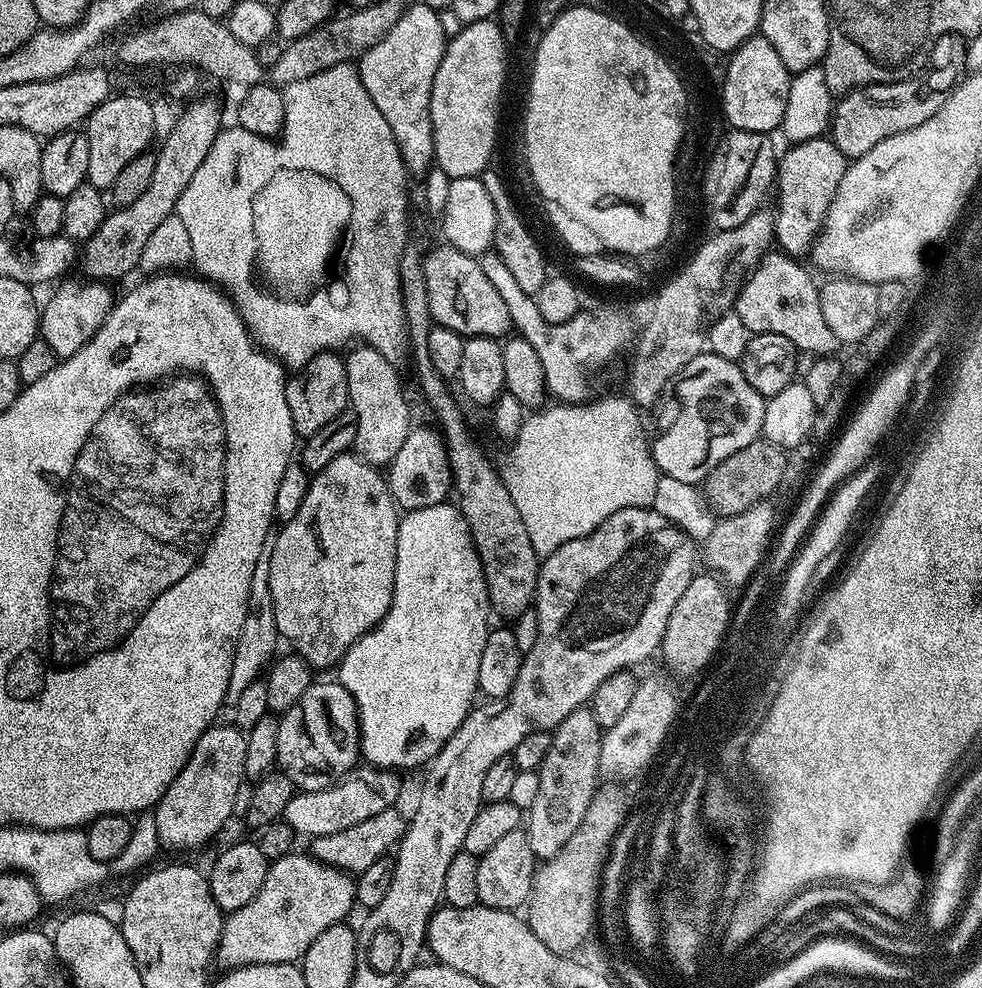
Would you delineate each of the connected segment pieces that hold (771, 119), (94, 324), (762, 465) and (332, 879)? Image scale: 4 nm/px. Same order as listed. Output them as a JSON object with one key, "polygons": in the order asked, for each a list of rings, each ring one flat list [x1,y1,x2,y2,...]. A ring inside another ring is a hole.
{"polygons":[[[757,34,737,46,735,52,727,57,726,65,723,119,741,132,775,133,784,117,786,94,790,94,793,78,793,73,782,62,778,50,774,50,765,36]],[[70,279,55,285,57,288,52,301,48,305,46,303,43,305,40,314,39,335,46,342,46,346,54,350,57,358,72,356,78,350,82,350,82,346,90,342,94,334,98,334,98,330,111,314,114,303,114,295,112,296,111,290,108,289,111,287,107,283,85,282,86,284,83,284,80,280]],[[763,438,750,442,750,446,742,446,738,454,730,454,726,462,719,464,702,481,703,496,712,511,721,517,742,514,742,510,750,510,750,506,765,503,769,499,768,495,781,487,787,461,788,452,777,444]],[[291,852,273,861,262,888,241,910,225,917,217,948,217,961,233,969,248,964,295,963,309,949,322,931,343,923,355,907,356,887,353,877,326,865,309,853]]]}

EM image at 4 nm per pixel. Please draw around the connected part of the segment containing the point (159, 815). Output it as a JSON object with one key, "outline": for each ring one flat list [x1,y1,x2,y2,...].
{"outline":[[228,722,207,728,198,738,186,766,154,809,158,838,165,849,200,848,223,830,228,819,233,819,234,798,238,786,246,780,247,741,247,735]]}

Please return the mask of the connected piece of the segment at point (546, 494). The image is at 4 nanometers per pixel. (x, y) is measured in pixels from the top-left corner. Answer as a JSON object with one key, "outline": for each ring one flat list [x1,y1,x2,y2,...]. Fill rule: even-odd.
{"outline":[[627,395,604,396,601,400,593,398,583,404,561,404,556,402,551,406,553,408,545,407,543,410,533,411,520,425,516,439,511,441,510,444,512,453,509,454,504,468,502,466,502,477,506,490,510,492,514,504,518,506,518,511,522,514,523,525,526,526,527,533,530,536,530,543,540,558,552,556,554,550,558,550,558,546,562,546,566,542,574,542,574,538,588,536,599,524,606,522,606,518,610,518,610,514,614,514,618,510,649,507,653,503,655,490,658,489,658,482,662,475,652,457,649,433,644,433,644,424,640,421,641,409,637,408]]}

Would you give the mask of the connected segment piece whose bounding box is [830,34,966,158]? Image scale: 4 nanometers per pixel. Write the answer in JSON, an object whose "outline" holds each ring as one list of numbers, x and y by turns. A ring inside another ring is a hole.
{"outline":[[946,34,938,38,932,51,930,67,927,69,928,80,909,78,893,84,871,84,843,93,835,101,832,110,830,138,834,146,838,146,844,156,855,158,874,150,878,142,894,134,902,134,906,130,914,130,914,126,922,126,926,118,934,118,934,114,938,114,948,95,956,89,965,75,965,62,965,37]]}

